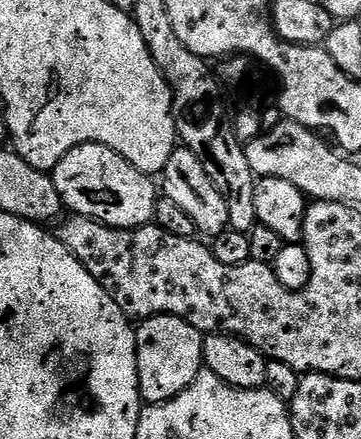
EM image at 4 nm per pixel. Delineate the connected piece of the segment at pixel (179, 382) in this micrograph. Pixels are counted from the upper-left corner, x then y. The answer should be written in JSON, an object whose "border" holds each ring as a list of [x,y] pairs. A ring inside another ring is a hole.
{"border":[[[154,315],[136,327],[136,360],[138,361],[138,385],[145,404],[165,403],[200,376],[204,367],[202,345],[204,335],[194,325],[174,315]]]}

